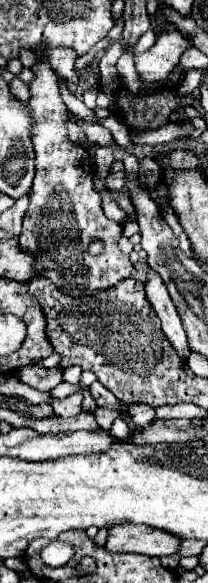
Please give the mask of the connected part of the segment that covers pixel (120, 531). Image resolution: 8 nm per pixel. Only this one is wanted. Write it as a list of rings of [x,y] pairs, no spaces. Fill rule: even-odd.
[[[115,525],[109,529],[107,551],[113,553],[141,553],[149,557],[177,555],[181,539],[167,531],[157,531],[145,525]]]

